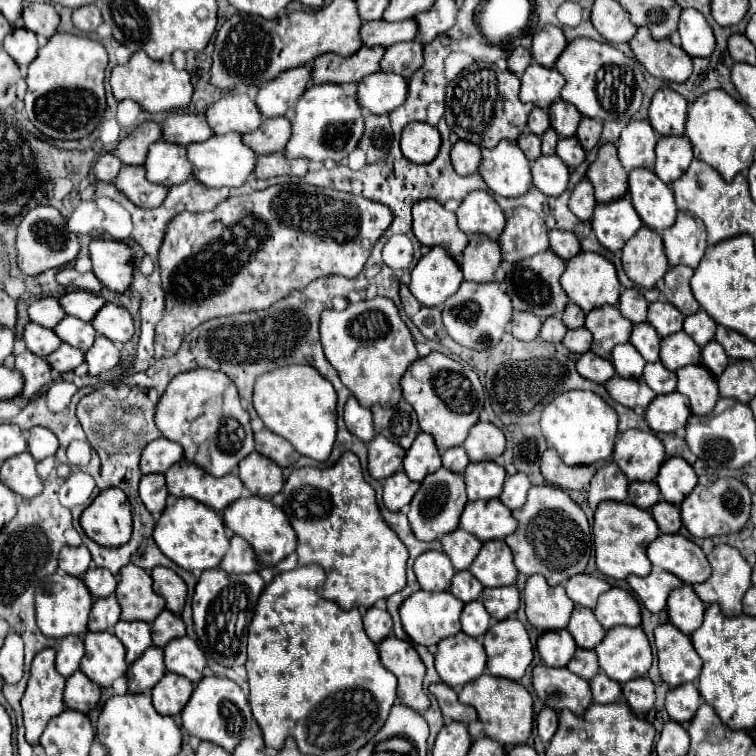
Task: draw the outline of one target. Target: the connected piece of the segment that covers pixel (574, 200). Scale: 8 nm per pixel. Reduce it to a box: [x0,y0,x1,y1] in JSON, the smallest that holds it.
[568,178,596,220]

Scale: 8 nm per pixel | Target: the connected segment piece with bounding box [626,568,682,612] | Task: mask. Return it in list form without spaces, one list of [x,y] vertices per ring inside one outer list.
[[[652,568],[652,572],[646,578],[628,576],[626,582],[650,612],[664,610],[668,594],[682,586],[682,582],[674,574],[668,574],[666,570],[660,568]]]

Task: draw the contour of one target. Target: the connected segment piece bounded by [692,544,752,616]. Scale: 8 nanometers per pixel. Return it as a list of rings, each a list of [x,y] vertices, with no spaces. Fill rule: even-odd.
[[[716,544],[708,554],[712,576],[692,586],[704,604],[720,604],[726,616],[738,616],[742,612],[742,594],[750,588],[750,566],[742,554],[728,546]]]

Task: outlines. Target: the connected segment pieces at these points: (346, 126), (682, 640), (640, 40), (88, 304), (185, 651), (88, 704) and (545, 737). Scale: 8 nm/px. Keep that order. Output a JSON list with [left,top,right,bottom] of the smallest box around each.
[[284,84,364,162],[654,622,702,688],[630,28,692,82],[58,290,106,322],[164,638,206,684],[64,670,100,714],[536,706,558,742]]

